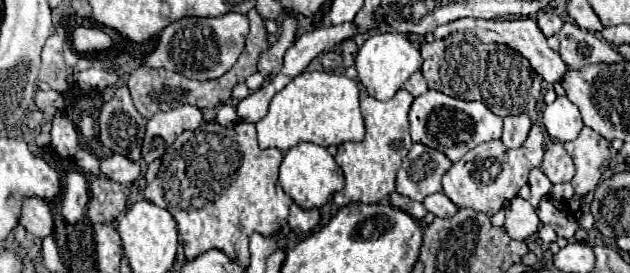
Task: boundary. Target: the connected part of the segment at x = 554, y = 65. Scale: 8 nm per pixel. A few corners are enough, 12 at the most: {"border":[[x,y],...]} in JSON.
{"border":[[457,19],[433,35],[471,33],[483,43],[517,49],[547,81],[567,65],[533,19]]}

